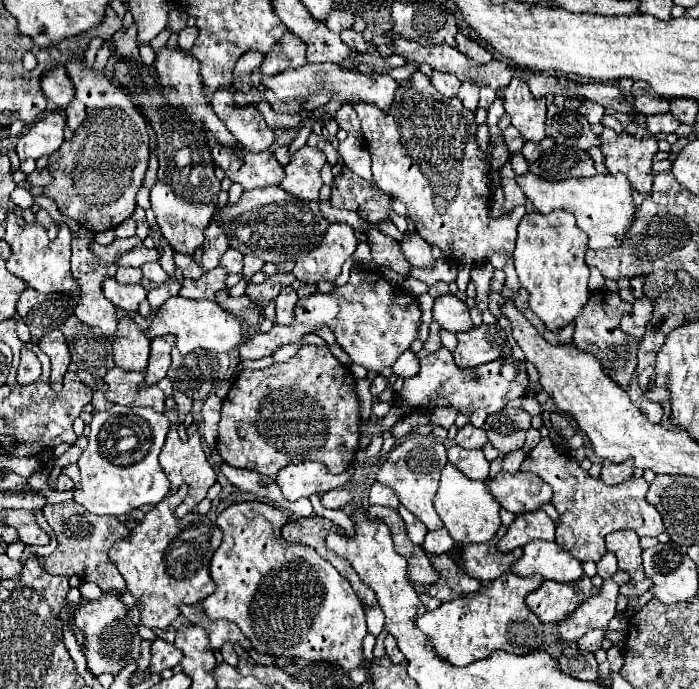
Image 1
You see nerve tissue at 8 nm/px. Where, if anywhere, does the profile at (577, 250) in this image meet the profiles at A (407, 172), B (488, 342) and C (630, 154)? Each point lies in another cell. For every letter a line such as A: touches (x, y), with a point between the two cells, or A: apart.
A: touches (517, 232)
B: apart
C: apart

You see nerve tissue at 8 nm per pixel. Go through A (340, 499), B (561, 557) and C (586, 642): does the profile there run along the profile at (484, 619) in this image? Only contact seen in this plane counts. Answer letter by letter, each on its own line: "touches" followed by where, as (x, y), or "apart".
A: apart
B: touches (528, 575)
C: apart

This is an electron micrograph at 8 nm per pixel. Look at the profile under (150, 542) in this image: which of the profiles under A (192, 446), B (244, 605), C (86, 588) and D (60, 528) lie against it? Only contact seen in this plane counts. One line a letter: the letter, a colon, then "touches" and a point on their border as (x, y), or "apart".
A: touches (184, 515)
B: touches (210, 560)
C: apart
D: touches (112, 560)

